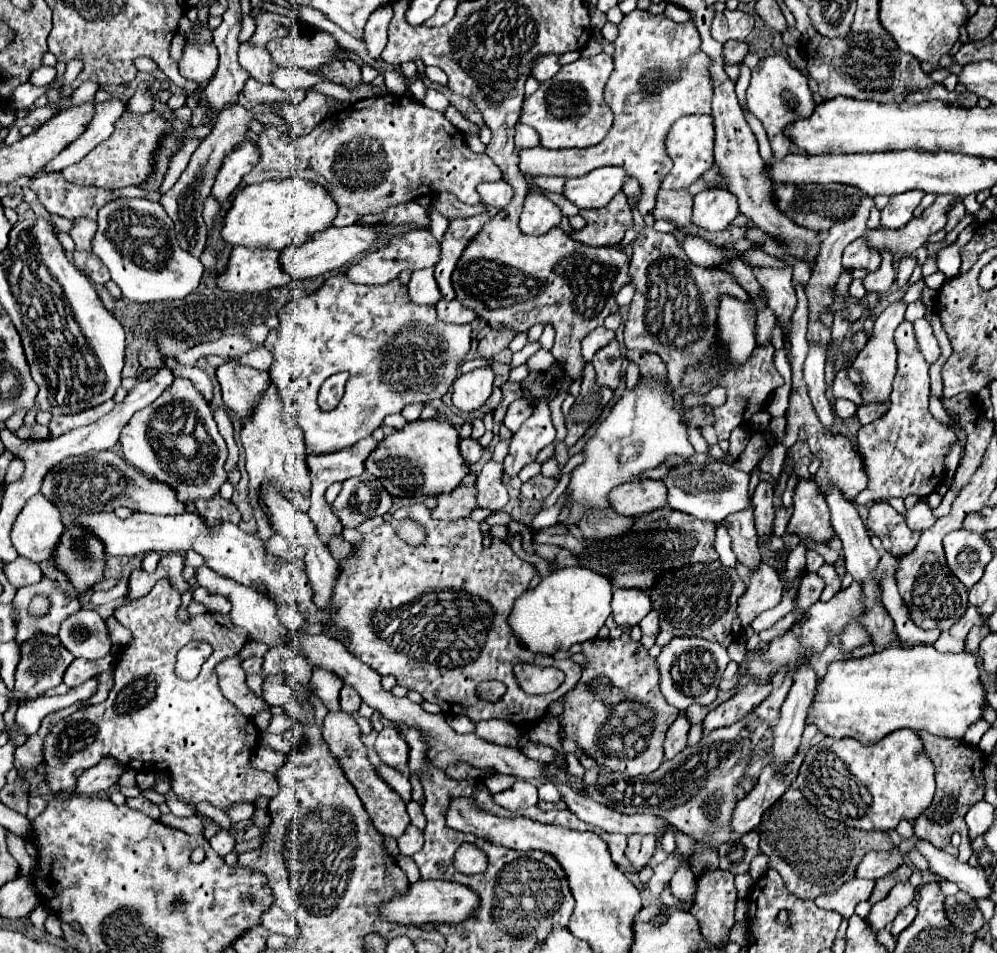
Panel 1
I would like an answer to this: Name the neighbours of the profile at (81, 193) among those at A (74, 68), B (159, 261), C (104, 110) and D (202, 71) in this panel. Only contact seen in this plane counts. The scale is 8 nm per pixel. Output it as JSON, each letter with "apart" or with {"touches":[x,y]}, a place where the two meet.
{"A":"apart","B":{"touches":[102,206]},"C":{"touches":[52,171]},"D":"apart"}

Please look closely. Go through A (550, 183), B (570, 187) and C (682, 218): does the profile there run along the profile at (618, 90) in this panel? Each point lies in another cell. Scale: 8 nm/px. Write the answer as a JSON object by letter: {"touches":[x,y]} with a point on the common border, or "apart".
{"A":{"touches":[548,175]},"B":{"touches":[599,167]},"C":{"touches":[656,200]}}

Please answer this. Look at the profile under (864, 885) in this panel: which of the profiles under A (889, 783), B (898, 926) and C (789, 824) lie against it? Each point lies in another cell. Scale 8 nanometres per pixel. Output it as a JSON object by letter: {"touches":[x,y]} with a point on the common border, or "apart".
{"A":"apart","B":"apart","C":{"touches":[834,889]}}

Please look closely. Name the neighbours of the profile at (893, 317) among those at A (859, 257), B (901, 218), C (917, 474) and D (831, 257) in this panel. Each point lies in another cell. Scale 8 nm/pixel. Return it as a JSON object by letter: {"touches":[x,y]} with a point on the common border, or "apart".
{"A":"apart","B":"apart","C":{"touches":[896,358]},"D":"apart"}

